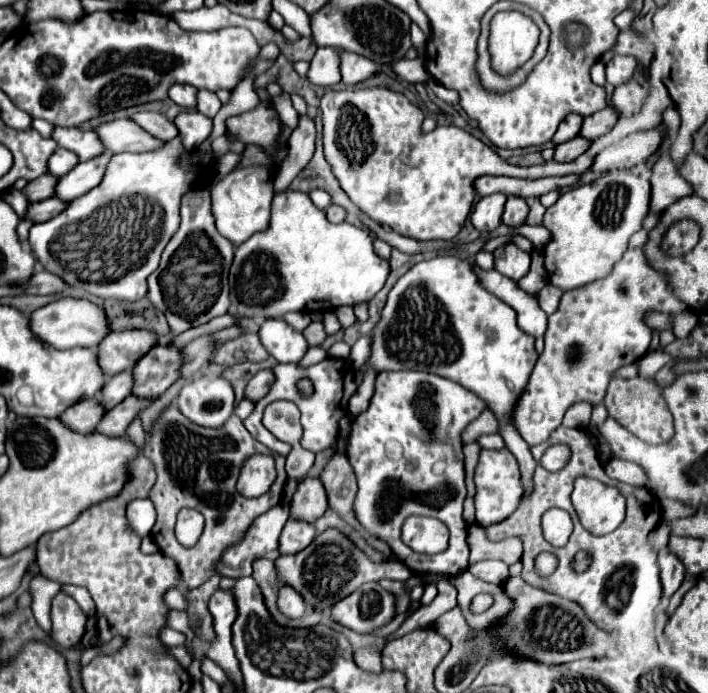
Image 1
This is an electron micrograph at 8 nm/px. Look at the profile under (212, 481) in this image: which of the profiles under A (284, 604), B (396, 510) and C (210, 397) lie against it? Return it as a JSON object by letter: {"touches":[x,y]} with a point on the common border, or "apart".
{"A":"apart","B":"apart","C":{"touches":[197,423]}}

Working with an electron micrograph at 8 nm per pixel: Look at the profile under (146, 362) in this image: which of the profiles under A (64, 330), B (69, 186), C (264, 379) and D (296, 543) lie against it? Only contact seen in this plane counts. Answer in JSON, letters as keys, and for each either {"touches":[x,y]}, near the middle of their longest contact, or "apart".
{"A":"apart","B":"apart","C":"apart","D":"apart"}

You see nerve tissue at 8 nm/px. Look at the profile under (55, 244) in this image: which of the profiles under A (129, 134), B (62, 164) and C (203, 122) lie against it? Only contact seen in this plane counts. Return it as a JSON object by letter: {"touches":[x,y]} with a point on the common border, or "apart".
{"A":{"touches":[139,152]},"B":"apart","C":{"touches":[181,143]}}

